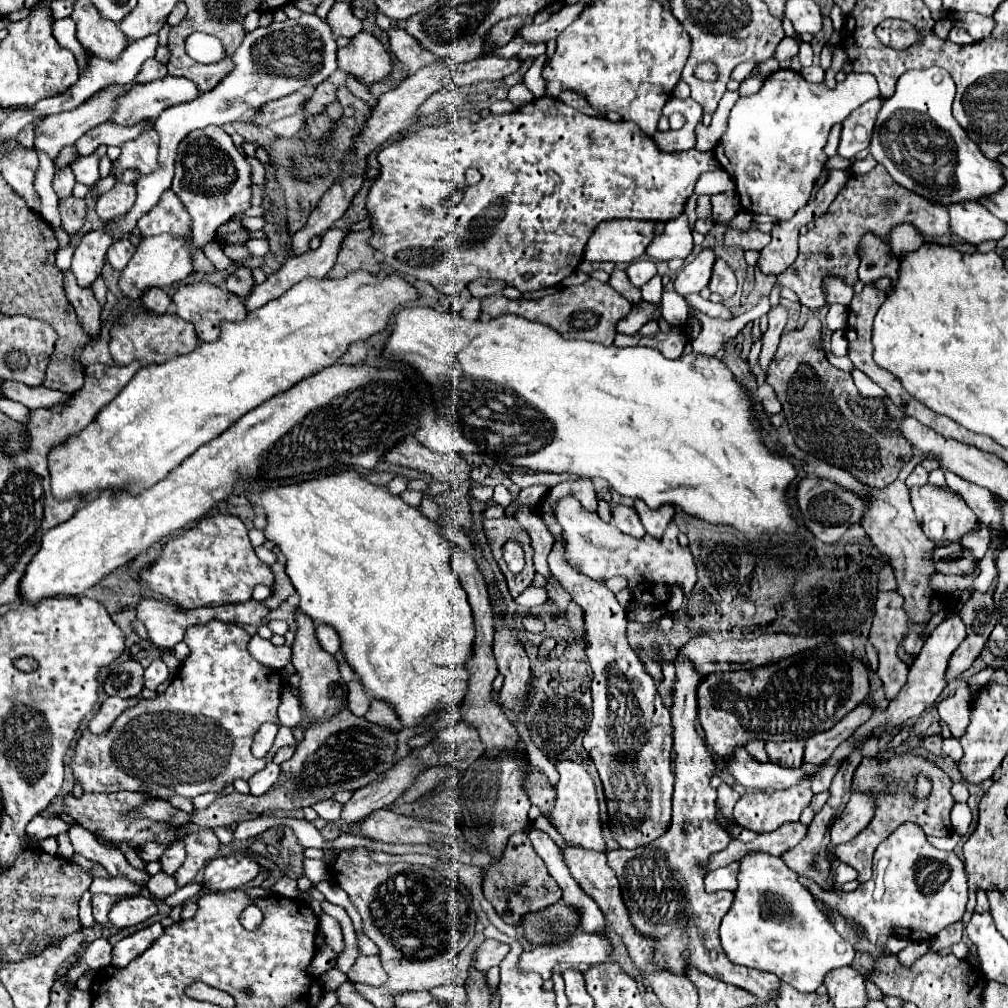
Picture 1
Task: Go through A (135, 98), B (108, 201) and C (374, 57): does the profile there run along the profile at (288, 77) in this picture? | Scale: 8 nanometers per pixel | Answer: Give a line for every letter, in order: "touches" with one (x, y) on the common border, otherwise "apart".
A: touches (177, 104)
B: touches (136, 198)
C: touches (336, 58)

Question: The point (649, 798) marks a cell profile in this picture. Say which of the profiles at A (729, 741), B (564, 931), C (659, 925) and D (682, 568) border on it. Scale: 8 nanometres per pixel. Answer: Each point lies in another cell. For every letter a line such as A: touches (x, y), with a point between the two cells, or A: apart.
A: apart
B: apart
C: touches (668, 827)
D: touches (564, 539)

